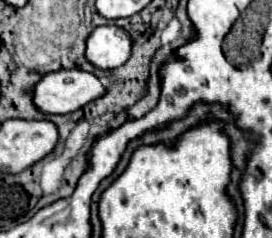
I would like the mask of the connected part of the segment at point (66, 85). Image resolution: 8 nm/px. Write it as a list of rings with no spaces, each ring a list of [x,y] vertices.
[[[52,71],[34,85],[32,103],[46,115],[66,115],[104,93],[102,83],[86,71]]]

